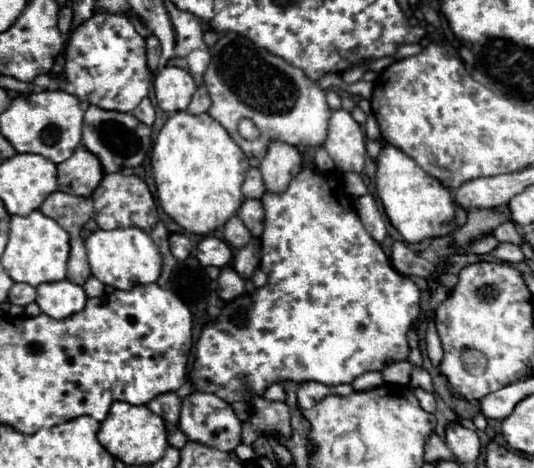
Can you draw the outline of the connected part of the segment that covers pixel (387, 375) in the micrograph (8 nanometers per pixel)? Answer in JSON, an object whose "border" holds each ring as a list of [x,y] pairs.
{"border":[[[400,361],[400,363],[392,363],[392,365],[386,365],[382,369],[382,379],[386,383],[394,383],[394,385],[406,385],[408,379],[410,379],[410,371],[412,371],[412,365],[408,361]]]}

